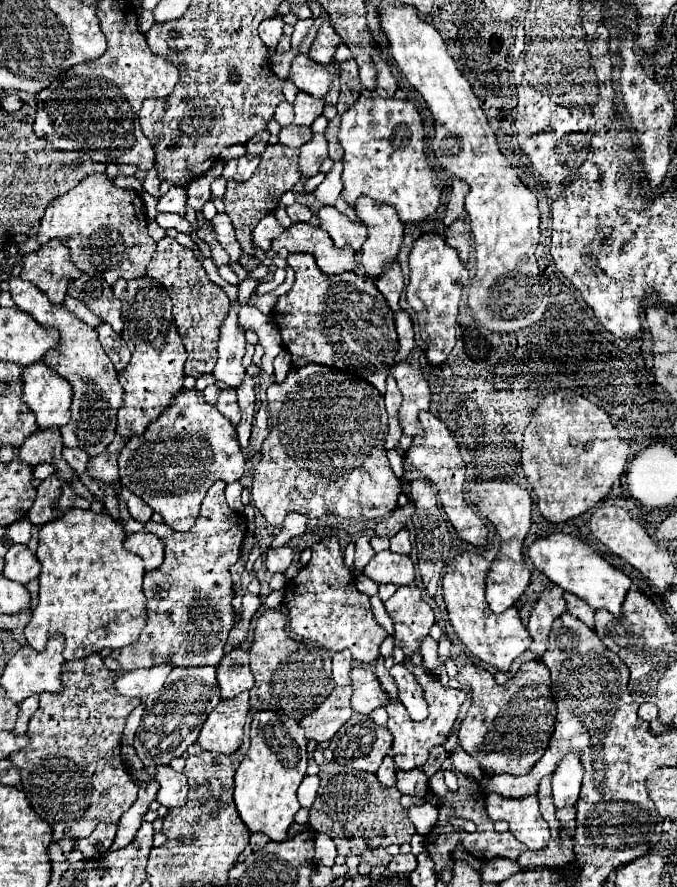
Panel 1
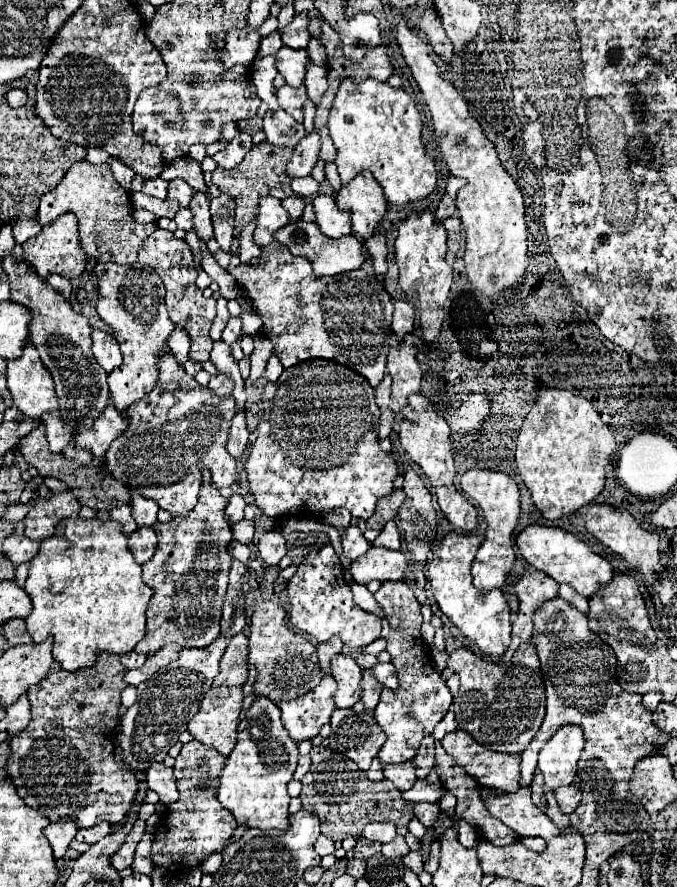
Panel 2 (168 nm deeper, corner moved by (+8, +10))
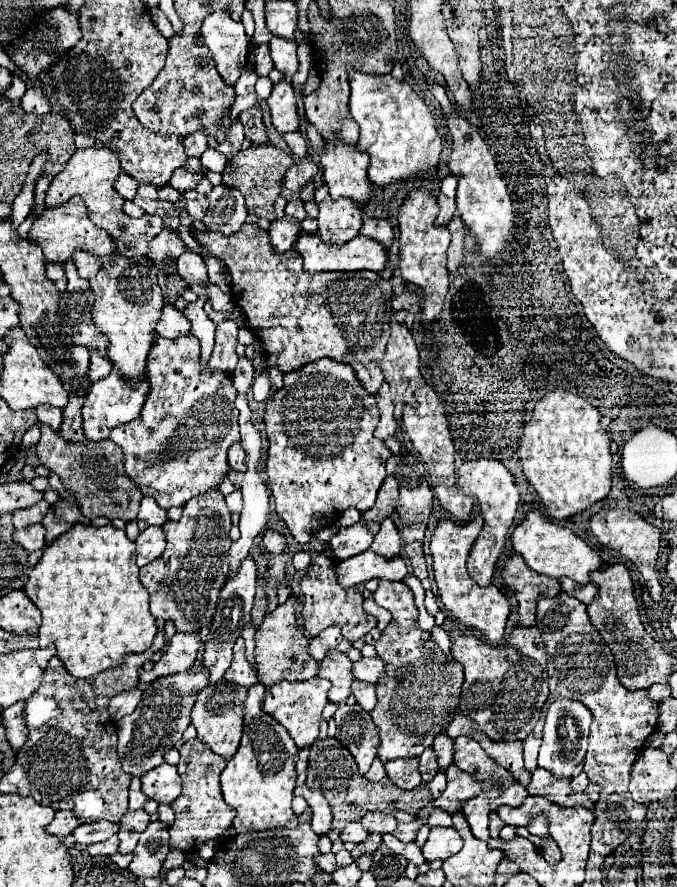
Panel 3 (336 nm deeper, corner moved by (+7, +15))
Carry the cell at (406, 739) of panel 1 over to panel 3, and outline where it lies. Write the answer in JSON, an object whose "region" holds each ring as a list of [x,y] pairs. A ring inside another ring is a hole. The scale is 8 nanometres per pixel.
{"region":[[[379,580],[373,598],[393,616],[389,626],[383,630],[383,636],[375,642],[377,656],[385,662],[385,674],[377,682],[377,706],[371,712],[373,722],[381,728],[377,756],[381,762],[389,762],[419,756],[433,744],[437,734],[445,732],[459,704],[463,668],[459,662],[447,662],[431,634],[419,630],[413,592],[405,582]]]}

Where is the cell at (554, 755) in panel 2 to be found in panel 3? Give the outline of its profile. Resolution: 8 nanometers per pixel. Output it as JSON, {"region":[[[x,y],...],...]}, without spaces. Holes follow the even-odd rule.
{"region":[[[555,700],[545,716],[545,728],[543,728],[543,744],[539,750],[539,766],[549,770],[557,778],[569,780],[575,766],[583,762],[587,752],[587,738],[589,738],[589,724],[591,724],[591,712],[575,702],[575,700]]]}

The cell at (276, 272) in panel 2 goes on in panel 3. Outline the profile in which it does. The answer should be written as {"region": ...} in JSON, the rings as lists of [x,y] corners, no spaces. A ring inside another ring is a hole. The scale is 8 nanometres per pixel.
{"region":[[[243,224],[239,232],[231,236],[223,236],[221,232],[195,230],[199,244],[207,246],[211,254],[215,254],[231,272],[231,292],[237,306],[245,312],[251,332],[261,338],[261,344],[267,354],[269,366],[277,366],[281,372],[291,372],[295,368],[305,366],[307,362],[315,362],[319,358],[331,358],[337,362],[351,364],[367,388],[367,392],[375,394],[383,384],[381,358],[385,354],[385,344],[389,338],[389,322],[393,318],[393,290],[391,284],[371,270],[357,272],[307,272],[303,270],[303,258],[295,250],[287,250],[285,254],[275,252],[270,244],[268,232],[261,230],[257,224]]]}

